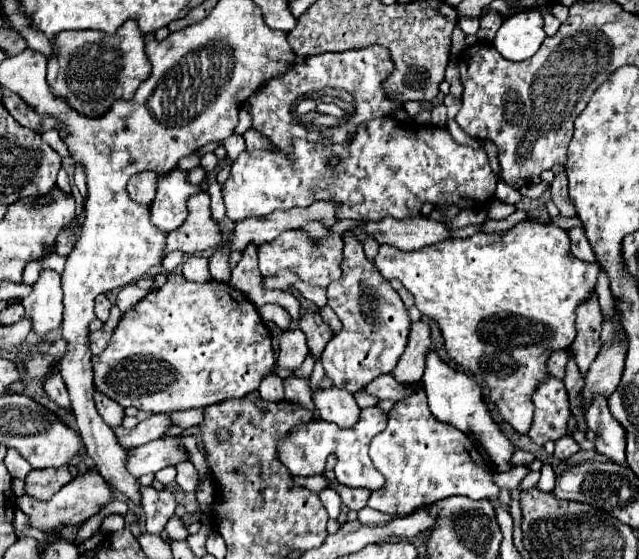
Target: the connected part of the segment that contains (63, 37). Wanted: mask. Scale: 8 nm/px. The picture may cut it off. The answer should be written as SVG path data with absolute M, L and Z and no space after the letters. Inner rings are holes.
M127 20L115 34L95 30L57 34L53 58L47 64L47 84L55 96L63 98L73 110L79 110L79 114L99 118L113 102L131 100L139 84L149 78L151 62L143 46L143 32L135 20Z

